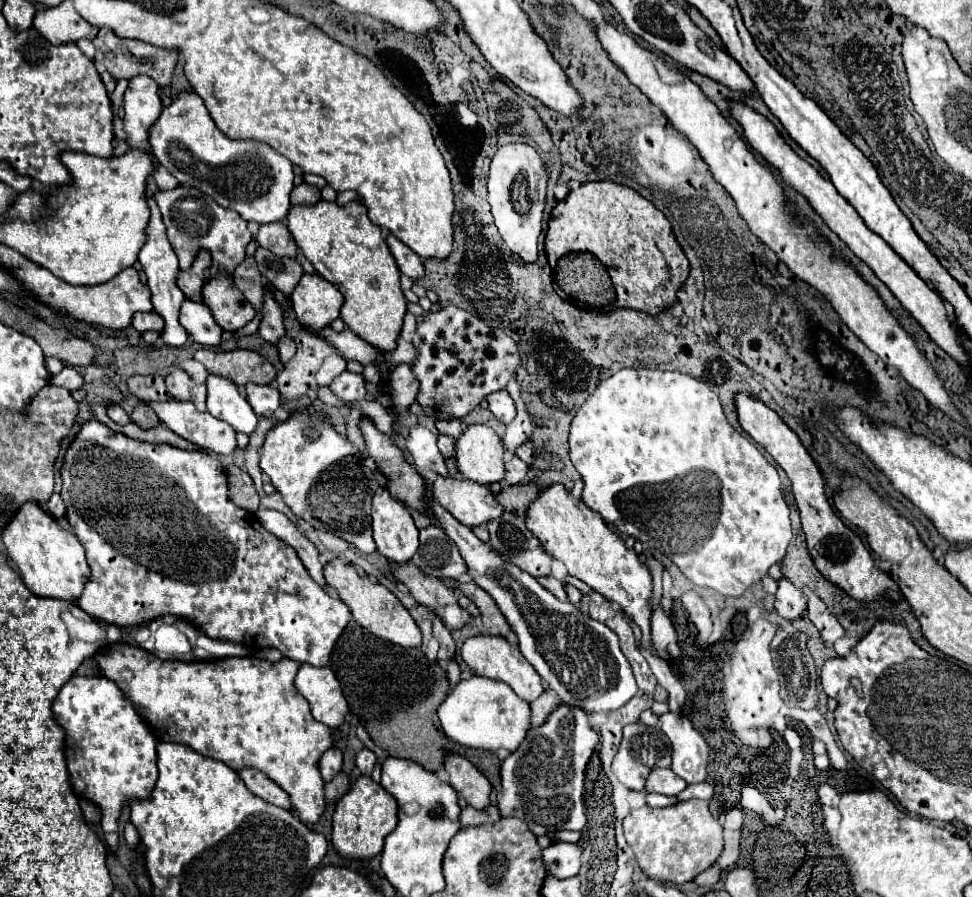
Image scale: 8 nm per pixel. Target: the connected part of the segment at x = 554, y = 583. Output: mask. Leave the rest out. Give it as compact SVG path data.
M543 576L543 578L537 578L537 582L539 582L545 590L549 590L557 600L567 600L567 594L565 594L565 590L563 590L563 582L559 582L557 578L553 578L553 576Z

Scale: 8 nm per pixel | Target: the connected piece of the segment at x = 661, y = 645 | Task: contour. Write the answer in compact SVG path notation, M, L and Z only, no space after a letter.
M661 606L651 616L651 638L653 646L659 652L663 660L679 658L679 646L677 646L677 634L669 616L663 614Z

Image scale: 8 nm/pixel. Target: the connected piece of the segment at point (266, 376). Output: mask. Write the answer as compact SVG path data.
M201 348L195 352L195 360L205 364L209 374L219 374L235 382L235 386L253 384L269 384L275 380L275 368L253 350L231 350L231 352L215 352Z

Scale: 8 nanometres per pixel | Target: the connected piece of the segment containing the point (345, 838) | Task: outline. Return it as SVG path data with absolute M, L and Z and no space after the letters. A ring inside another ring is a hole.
M369 776L357 778L351 790L337 802L333 814L333 846L347 858L373 858L381 852L383 840L397 826L397 802L395 798Z

